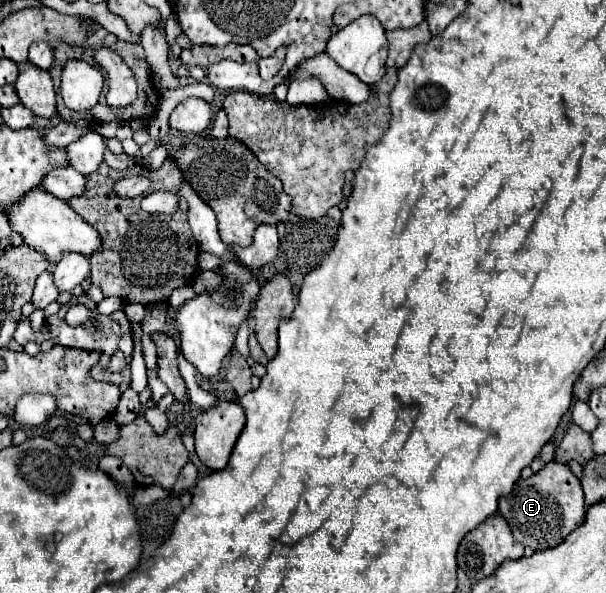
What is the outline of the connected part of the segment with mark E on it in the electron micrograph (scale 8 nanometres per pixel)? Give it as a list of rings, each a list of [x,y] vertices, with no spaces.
[[[553,460],[531,478],[519,480],[509,496],[499,498],[499,514],[507,520],[515,540],[523,546],[529,546],[533,550],[553,548],[585,522],[581,482],[567,464]]]

